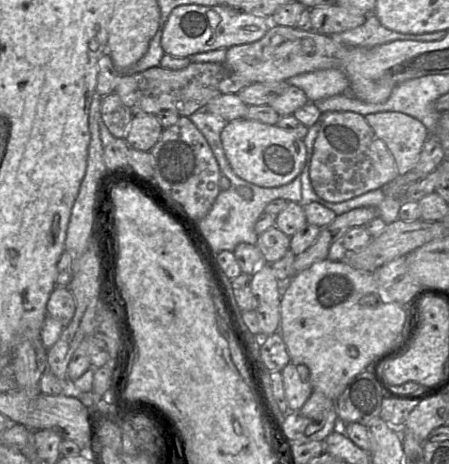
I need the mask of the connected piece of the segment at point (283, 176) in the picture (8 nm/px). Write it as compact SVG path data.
M245 118L227 122L220 134L223 150L233 172L241 179L263 188L293 181L304 169L306 147L297 136L277 127Z

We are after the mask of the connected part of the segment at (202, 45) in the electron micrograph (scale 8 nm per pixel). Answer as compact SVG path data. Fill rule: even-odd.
M195 4L175 7L163 28L161 47L163 51L177 58L189 58L202 52L217 49L228 49L232 46L249 44L260 40L270 27L270 20L223 6L201 6ZM213 11L220 18L217 27L212 27L208 21L207 12Z

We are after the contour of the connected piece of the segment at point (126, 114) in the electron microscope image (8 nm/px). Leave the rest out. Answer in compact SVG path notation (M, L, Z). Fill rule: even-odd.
M116 93L102 97L101 119L114 138L125 139L133 114Z

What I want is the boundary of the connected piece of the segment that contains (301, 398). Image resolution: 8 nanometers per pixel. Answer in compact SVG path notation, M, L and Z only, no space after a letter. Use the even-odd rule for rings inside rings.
M289 362L281 374L289 410L297 411L302 408L313 391L310 371L306 365L295 365Z

